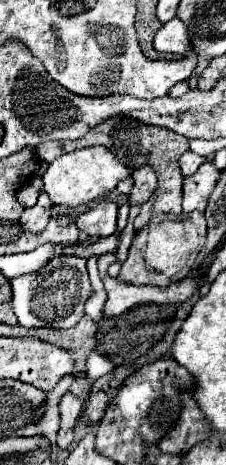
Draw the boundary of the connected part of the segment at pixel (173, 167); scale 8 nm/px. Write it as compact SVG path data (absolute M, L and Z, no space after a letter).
M115 115L99 125L95 125L87 135L75 139L75 141L47 141L39 147L35 147L35 151L39 153L39 157L47 163L55 161L59 155L63 153L69 153L69 151L75 151L75 149L81 149L81 147L89 147L89 145L105 145L111 153L115 153L125 165L143 165L143 163L149 163L153 167L157 175L157 189L155 189L155 195L149 199L147 205L143 205L143 211L137 215L135 219L135 233L139 233L147 221L151 221L151 217L159 215L159 213L173 213L173 215L181 215L182 211L182 186L183 175L181 175L181 169L179 169L179 157L189 151L189 139L179 135L179 133L173 133L169 129L163 129L163 127L155 127L155 125L143 125L139 123L137 119L127 119L127 117L121 117L121 115Z

